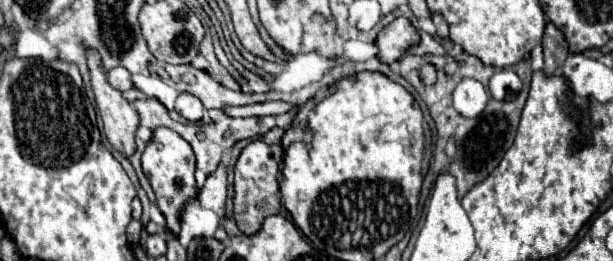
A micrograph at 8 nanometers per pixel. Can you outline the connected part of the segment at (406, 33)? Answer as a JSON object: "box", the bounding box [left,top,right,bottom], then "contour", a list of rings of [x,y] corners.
{"box":[376,17,418,65],"contour":[[[400,17],[386,25],[378,37],[376,37],[376,47],[378,47],[378,59],[386,65],[398,61],[410,45],[418,43],[418,33],[416,29],[408,23],[408,19]]]}

